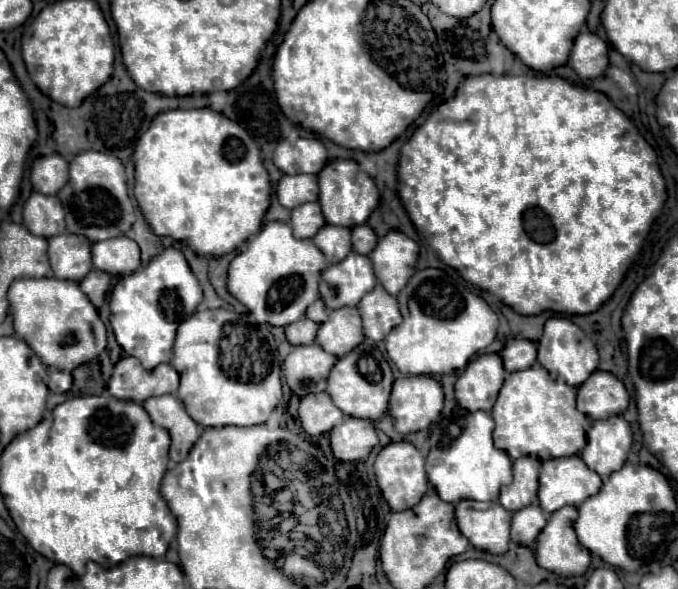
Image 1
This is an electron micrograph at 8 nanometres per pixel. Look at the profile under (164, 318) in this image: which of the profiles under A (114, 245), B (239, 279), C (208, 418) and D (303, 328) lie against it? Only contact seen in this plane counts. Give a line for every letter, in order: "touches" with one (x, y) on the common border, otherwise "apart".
A: touches (130, 273)
B: apart
C: touches (176, 331)
D: apart

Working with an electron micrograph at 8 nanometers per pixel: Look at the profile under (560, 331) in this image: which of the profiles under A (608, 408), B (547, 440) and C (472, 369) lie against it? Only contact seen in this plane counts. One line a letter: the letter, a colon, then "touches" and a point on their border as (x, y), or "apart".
A: touches (587, 379)
B: touches (557, 377)
C: apart

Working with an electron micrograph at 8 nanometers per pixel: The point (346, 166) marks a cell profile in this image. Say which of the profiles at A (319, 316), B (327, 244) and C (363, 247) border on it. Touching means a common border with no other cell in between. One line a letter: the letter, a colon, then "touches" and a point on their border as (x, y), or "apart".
A: apart
B: touches (338, 225)
C: touches (358, 225)

